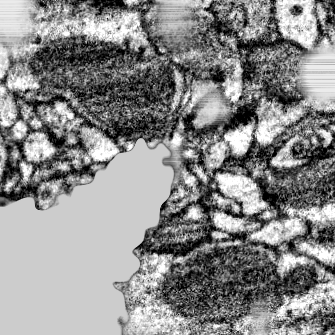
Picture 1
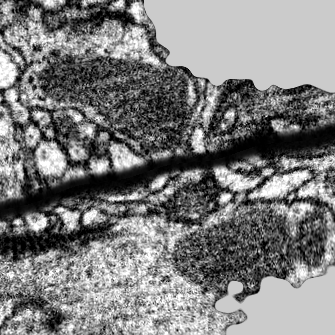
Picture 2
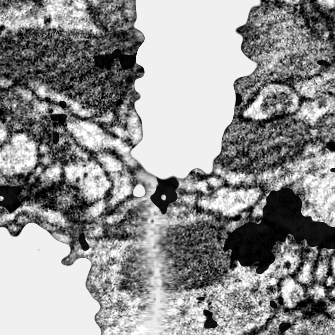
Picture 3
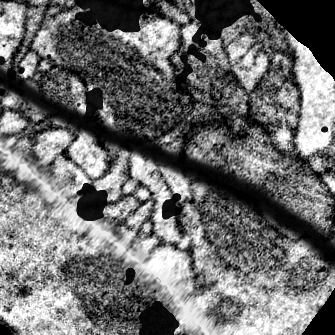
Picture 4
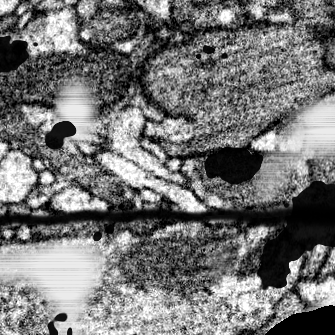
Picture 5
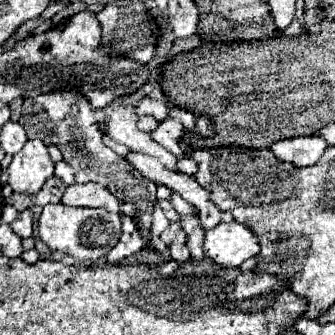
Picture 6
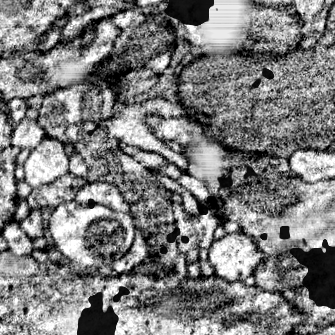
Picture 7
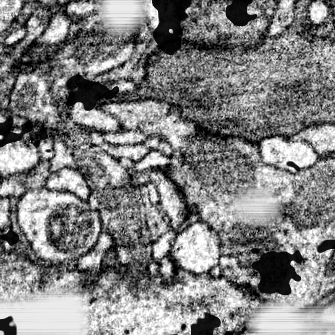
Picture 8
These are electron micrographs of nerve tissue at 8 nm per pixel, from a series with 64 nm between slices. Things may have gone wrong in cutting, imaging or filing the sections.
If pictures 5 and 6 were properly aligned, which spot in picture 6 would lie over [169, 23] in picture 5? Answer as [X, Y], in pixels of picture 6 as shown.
[198, 31]

